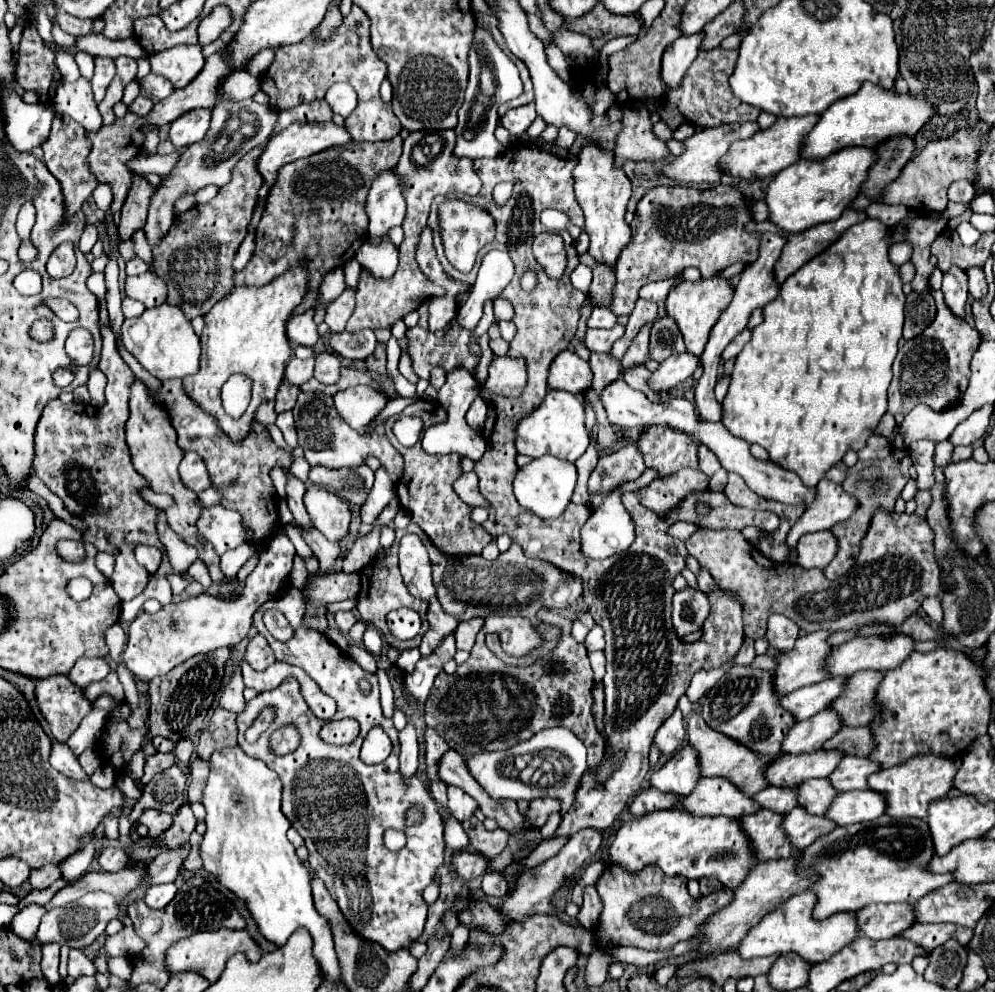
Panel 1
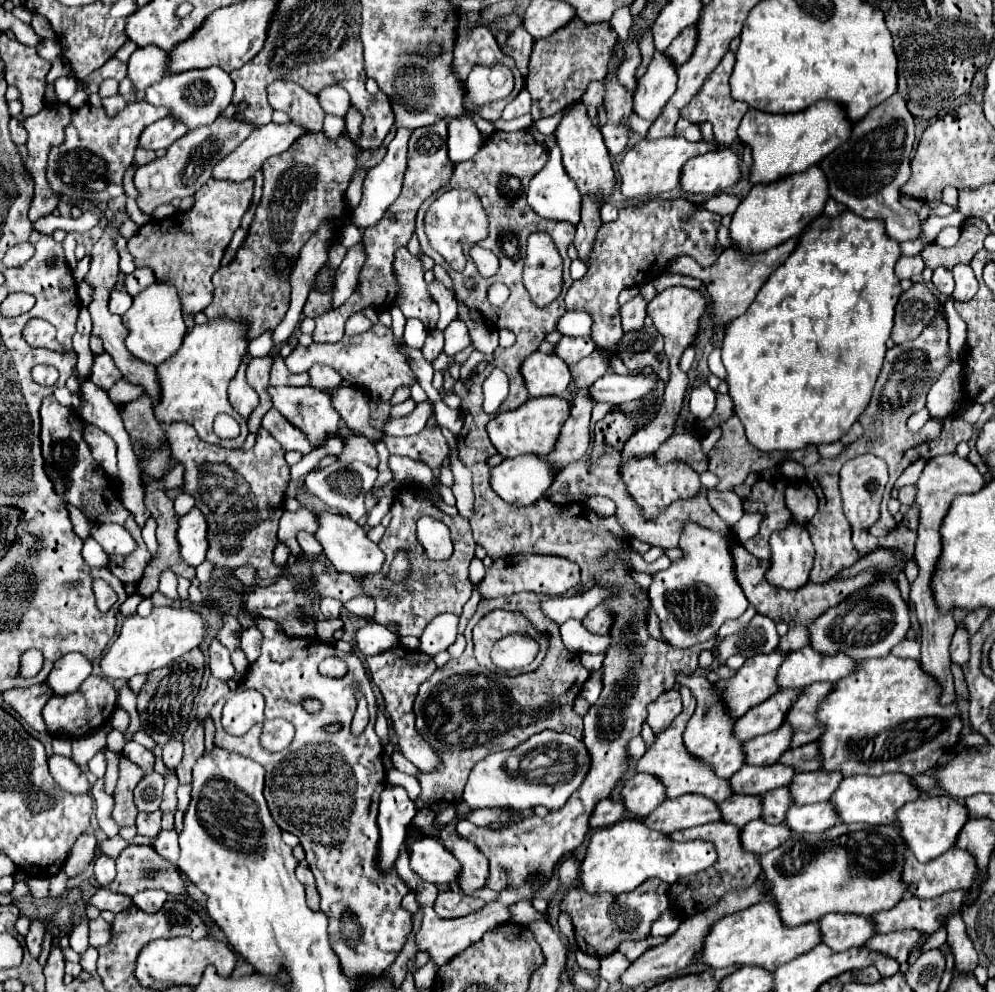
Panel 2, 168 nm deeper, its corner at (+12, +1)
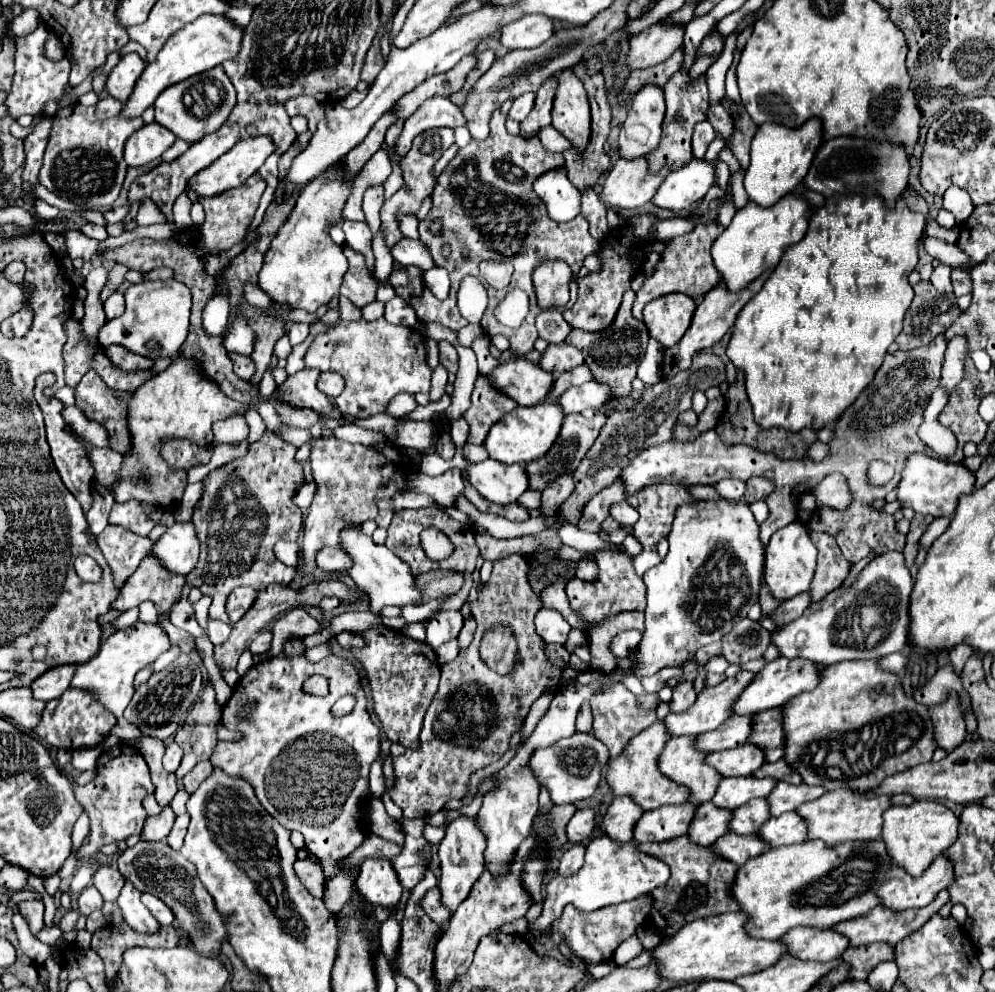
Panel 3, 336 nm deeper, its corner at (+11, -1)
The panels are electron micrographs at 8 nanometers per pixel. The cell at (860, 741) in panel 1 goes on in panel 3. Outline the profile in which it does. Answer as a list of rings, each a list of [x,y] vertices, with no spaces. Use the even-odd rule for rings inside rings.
[[[782,759],[776,761],[776,763],[764,763],[764,765],[760,767],[760,771],[756,771],[754,775],[756,775],[756,777],[766,777],[766,775],[770,775],[770,777],[774,777],[774,779],[778,779],[778,781],[786,781],[786,783],[792,783],[792,785],[802,783],[800,775],[792,773],[792,767],[788,767],[788,763],[784,763]]]

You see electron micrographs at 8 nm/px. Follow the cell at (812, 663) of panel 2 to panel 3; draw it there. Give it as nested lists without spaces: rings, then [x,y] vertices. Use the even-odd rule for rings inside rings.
[[[778,657],[776,661],[770,661],[762,671],[756,673],[754,681],[744,689],[744,693],[736,701],[734,713],[736,715],[750,715],[750,713],[760,713],[760,711],[772,709],[772,707],[780,707],[788,699],[792,699],[804,691],[812,691],[812,687],[816,687],[816,683],[820,683],[820,667],[816,663],[812,663],[810,659]]]

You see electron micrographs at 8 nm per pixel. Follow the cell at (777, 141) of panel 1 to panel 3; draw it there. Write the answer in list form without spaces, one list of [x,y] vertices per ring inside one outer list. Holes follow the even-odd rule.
[[[692,159],[684,169],[672,171],[656,191],[652,203],[672,211],[690,211],[702,201],[714,185],[716,163],[706,159]]]

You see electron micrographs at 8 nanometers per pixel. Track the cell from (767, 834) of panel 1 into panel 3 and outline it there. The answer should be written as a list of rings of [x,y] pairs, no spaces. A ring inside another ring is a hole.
[[[684,835],[662,843],[640,843],[638,847],[644,853],[662,859],[672,869],[672,877],[668,879],[668,883],[650,893],[654,897],[654,909],[660,915],[656,927],[660,927],[662,933],[674,935],[676,931],[680,931],[680,927],[692,923],[698,917],[740,911],[740,905],[736,903],[736,899],[732,899],[732,879],[736,879],[738,865],[728,859],[720,859],[710,845],[704,847],[692,843],[692,839]]]

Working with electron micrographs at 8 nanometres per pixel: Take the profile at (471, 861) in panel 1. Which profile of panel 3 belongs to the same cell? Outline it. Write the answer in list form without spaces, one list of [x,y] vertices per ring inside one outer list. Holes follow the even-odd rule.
[[[400,819],[406,831],[406,841],[402,853],[392,859],[392,867],[396,869],[398,879],[406,889],[412,889],[416,883],[420,883],[420,879],[424,879],[424,871],[428,871],[428,865],[420,855],[428,841],[422,837],[422,833],[418,833],[418,821],[424,819]]]

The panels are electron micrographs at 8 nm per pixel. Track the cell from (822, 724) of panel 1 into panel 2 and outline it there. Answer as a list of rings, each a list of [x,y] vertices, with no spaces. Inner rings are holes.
[[[775,729],[775,733],[767,733],[763,737],[755,737],[755,741],[743,743],[745,765],[771,765],[779,759],[781,753],[787,751],[791,743],[791,729]]]

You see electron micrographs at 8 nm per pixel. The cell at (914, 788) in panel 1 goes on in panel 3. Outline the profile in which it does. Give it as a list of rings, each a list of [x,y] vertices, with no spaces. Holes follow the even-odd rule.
[[[828,791],[820,799],[812,803],[804,803],[798,807],[798,813],[808,823],[808,837],[810,839],[822,839],[826,845],[836,845],[852,839],[868,841],[868,839],[880,839],[882,833],[882,813],[890,807],[890,795],[876,795],[866,797],[864,791]]]

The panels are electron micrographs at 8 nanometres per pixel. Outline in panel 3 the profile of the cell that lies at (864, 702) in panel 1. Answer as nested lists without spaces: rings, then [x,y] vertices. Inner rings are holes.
[[[780,707],[762,711],[754,717],[752,737],[748,743],[766,749],[766,761],[778,761],[784,757],[784,729],[780,727]]]

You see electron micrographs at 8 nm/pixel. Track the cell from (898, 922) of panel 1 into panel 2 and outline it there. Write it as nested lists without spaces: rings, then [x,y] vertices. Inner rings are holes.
[[[829,913],[823,915],[817,923],[821,931],[821,943],[837,953],[851,947],[861,947],[873,935],[871,921],[867,921],[867,917]]]

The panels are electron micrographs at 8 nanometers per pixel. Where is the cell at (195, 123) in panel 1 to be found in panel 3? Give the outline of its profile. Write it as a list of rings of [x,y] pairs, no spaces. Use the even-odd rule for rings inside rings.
[[[156,123],[144,125],[134,135],[130,135],[130,139],[126,141],[124,161],[134,167],[146,165],[158,159],[168,147],[172,147],[174,141],[176,137],[172,135],[172,131],[164,131],[164,127]]]

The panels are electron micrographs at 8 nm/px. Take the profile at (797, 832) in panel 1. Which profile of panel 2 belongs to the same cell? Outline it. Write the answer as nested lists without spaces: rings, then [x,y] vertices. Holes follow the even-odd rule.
[[[755,819],[741,827],[739,839],[741,847],[753,855],[769,853],[771,849],[783,845],[791,837],[791,831],[785,825],[763,825],[763,821]]]

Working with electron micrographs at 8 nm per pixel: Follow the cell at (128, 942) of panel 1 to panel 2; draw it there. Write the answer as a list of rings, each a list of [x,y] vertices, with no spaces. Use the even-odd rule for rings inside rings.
[[[101,917],[89,921],[89,945],[99,947],[107,945],[107,937],[111,937],[111,925]]]

